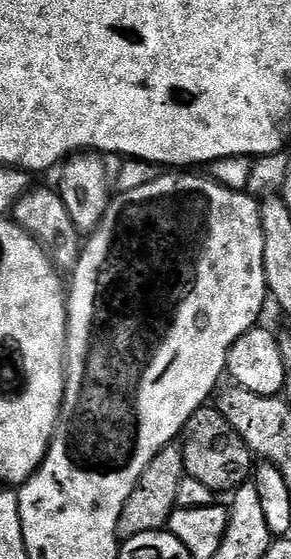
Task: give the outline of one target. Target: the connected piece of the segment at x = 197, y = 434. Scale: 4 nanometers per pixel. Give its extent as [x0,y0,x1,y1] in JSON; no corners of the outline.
[182,404,253,495]

